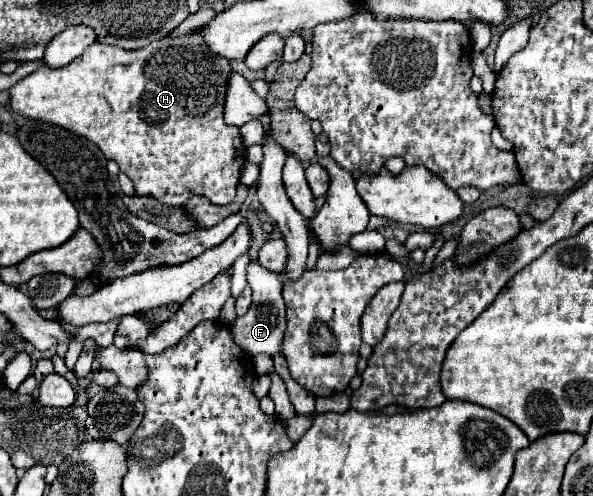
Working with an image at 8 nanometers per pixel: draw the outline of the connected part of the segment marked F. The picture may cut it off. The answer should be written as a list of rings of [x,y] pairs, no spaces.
[[[251,263],[247,267],[247,283],[253,289],[253,305],[249,309],[249,313],[237,317],[231,323],[231,333],[233,339],[237,341],[237,345],[249,353],[249,355],[259,355],[259,353],[267,353],[267,355],[277,355],[281,351],[281,343],[285,337],[285,329],[287,329],[287,317],[285,317],[285,303],[281,297],[281,277],[273,271],[263,269],[259,263]]]

